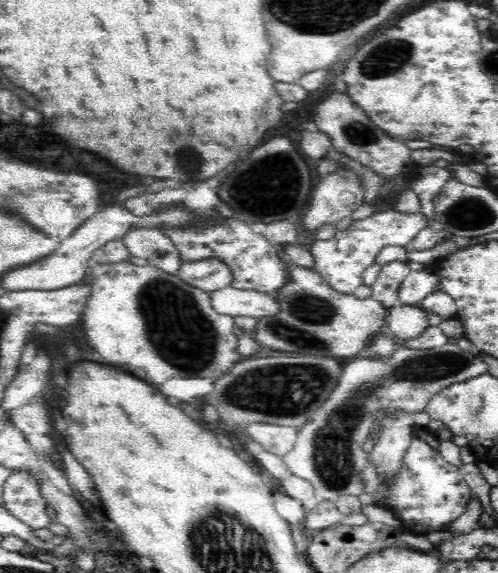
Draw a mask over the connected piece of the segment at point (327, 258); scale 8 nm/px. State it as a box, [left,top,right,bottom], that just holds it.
[307,209,428,294]

